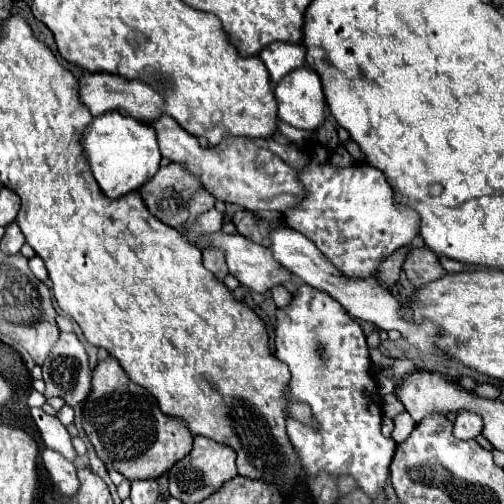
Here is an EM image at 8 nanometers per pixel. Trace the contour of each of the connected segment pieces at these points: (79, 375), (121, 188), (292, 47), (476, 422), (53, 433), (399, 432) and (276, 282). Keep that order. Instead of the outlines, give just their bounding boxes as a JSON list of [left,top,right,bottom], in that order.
[[42,332,92,404],[82,112,162,198],[260,42,306,84],[454,412,484,440],[32,408,76,460],[394,412,416,444],[196,232,292,294]]

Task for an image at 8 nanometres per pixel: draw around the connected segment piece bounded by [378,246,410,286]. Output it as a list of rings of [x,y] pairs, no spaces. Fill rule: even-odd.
[[[402,246],[398,252],[394,252],[394,254],[390,254],[386,260],[384,260],[384,264],[378,268],[378,282],[382,284],[382,286],[390,286],[390,284],[394,284],[396,280],[398,280],[398,272],[400,272],[400,268],[402,268],[402,264],[404,264],[404,258],[408,256],[408,250],[410,246]]]

